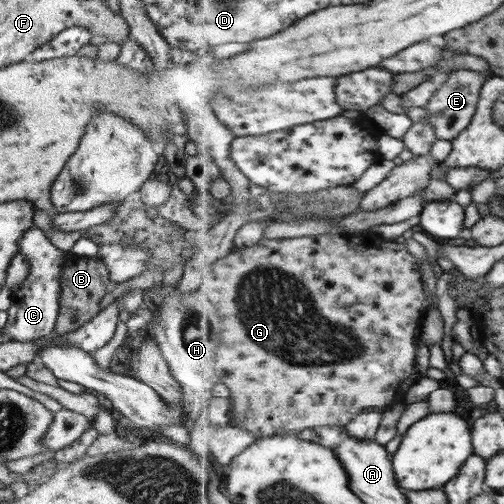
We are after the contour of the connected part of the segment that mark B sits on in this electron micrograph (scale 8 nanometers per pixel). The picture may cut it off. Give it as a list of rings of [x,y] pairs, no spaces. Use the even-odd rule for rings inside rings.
[[[69,251],[64,252],[65,260],[60,268],[61,290],[58,298],[58,313],[54,322],[55,334],[63,334],[88,322],[88,320],[102,309],[99,300],[108,286],[108,270],[103,261],[95,257],[75,257]]]

